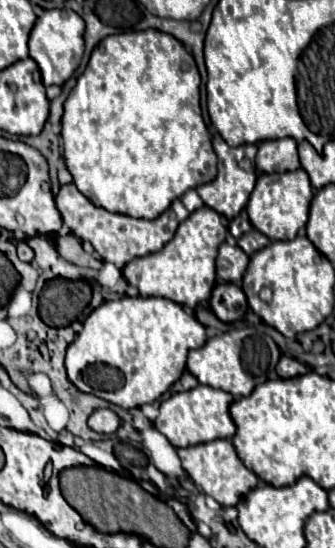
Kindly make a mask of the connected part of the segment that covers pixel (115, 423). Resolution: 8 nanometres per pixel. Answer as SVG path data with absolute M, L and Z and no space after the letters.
M96 409L88 417L88 427L96 433L114 433L120 427L120 417L110 409Z

